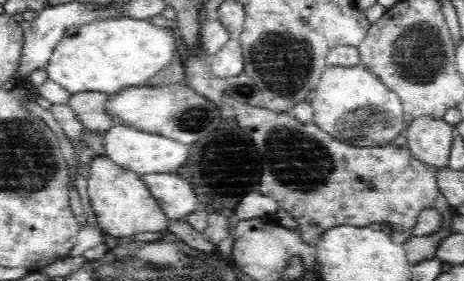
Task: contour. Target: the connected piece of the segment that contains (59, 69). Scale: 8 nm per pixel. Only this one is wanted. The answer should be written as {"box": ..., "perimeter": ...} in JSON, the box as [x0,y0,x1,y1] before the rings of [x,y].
{"box":[45,19,177,95],"perimeter":[[[147,19],[94,20],[94,23],[81,25],[75,35],[64,36],[45,69],[47,79],[54,80],[71,95],[86,91],[114,95],[122,88],[140,87],[165,69],[177,50],[175,30],[156,27]]]}

